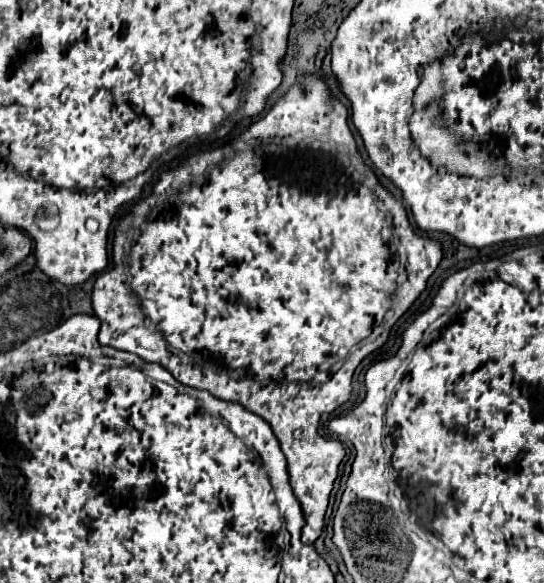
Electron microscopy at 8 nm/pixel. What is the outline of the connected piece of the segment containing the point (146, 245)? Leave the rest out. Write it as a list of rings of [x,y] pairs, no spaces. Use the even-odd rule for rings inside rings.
[[[309,74],[309,76],[305,76],[303,84],[291,86],[289,92],[281,100],[277,100],[275,106],[261,120],[253,122],[251,128],[245,134],[241,134],[241,138],[235,144],[231,144],[231,146],[227,146],[219,152],[209,152],[209,154],[195,156],[187,162],[187,166],[181,166],[175,172],[163,174],[155,192],[149,198],[145,198],[143,202],[139,202],[133,208],[133,212],[127,216],[127,224],[131,224],[131,230],[133,230],[131,232],[133,264],[131,264],[131,270],[129,270],[131,272],[131,284],[127,280],[127,272],[125,272],[123,262],[119,262],[111,272],[99,274],[99,278],[95,282],[95,288],[93,288],[93,310],[95,310],[95,316],[101,320],[101,332],[99,332],[99,342],[101,344],[137,354],[147,362],[157,362],[163,368],[167,368],[175,376],[175,380],[179,380],[181,384],[193,386],[193,388],[199,388],[199,390],[207,390],[219,400],[237,402],[245,410],[261,416],[273,428],[273,434],[277,436],[277,440],[281,444],[281,450],[287,458],[289,484],[291,484],[293,494],[299,500],[303,516],[305,516],[305,526],[303,526],[303,536],[301,536],[301,540],[305,544],[313,544],[321,536],[323,516],[325,516],[325,510],[327,510],[329,494],[333,490],[333,482],[337,478],[339,464],[345,456],[345,448],[343,448],[341,442],[325,440],[325,438],[317,436],[317,424],[321,420],[321,414],[337,410],[341,404],[345,404],[351,398],[351,394],[353,394],[351,380],[353,380],[355,368],[387,342],[391,326],[409,310],[409,306],[415,302],[415,298],[425,290],[427,278],[435,272],[435,268],[439,266],[441,256],[443,256],[439,242],[435,242],[431,238],[417,236],[409,228],[407,216],[402,211],[392,211],[391,217],[395,234],[402,241],[403,246],[407,248],[407,280],[403,284],[397,284],[397,290],[395,290],[397,260],[393,258],[393,254],[389,250],[389,240],[393,238],[393,234],[391,234],[391,226],[387,224],[385,214],[379,212],[379,208],[377,208],[377,204],[371,196],[371,190],[363,184],[363,180],[367,178],[369,172],[371,170],[363,164],[363,160],[357,152],[357,146],[355,146],[355,138],[353,138],[353,134],[347,126],[347,108],[341,102],[331,100],[325,82],[321,82],[319,78]],[[211,156],[213,158],[217,156],[215,160],[219,160],[219,162],[209,162]],[[387,312],[393,313],[390,313],[390,317],[385,321]],[[145,316],[151,318],[153,322],[157,322],[163,334],[157,332],[157,330],[151,330],[145,324]],[[169,348],[185,362],[175,358],[169,352]]]

